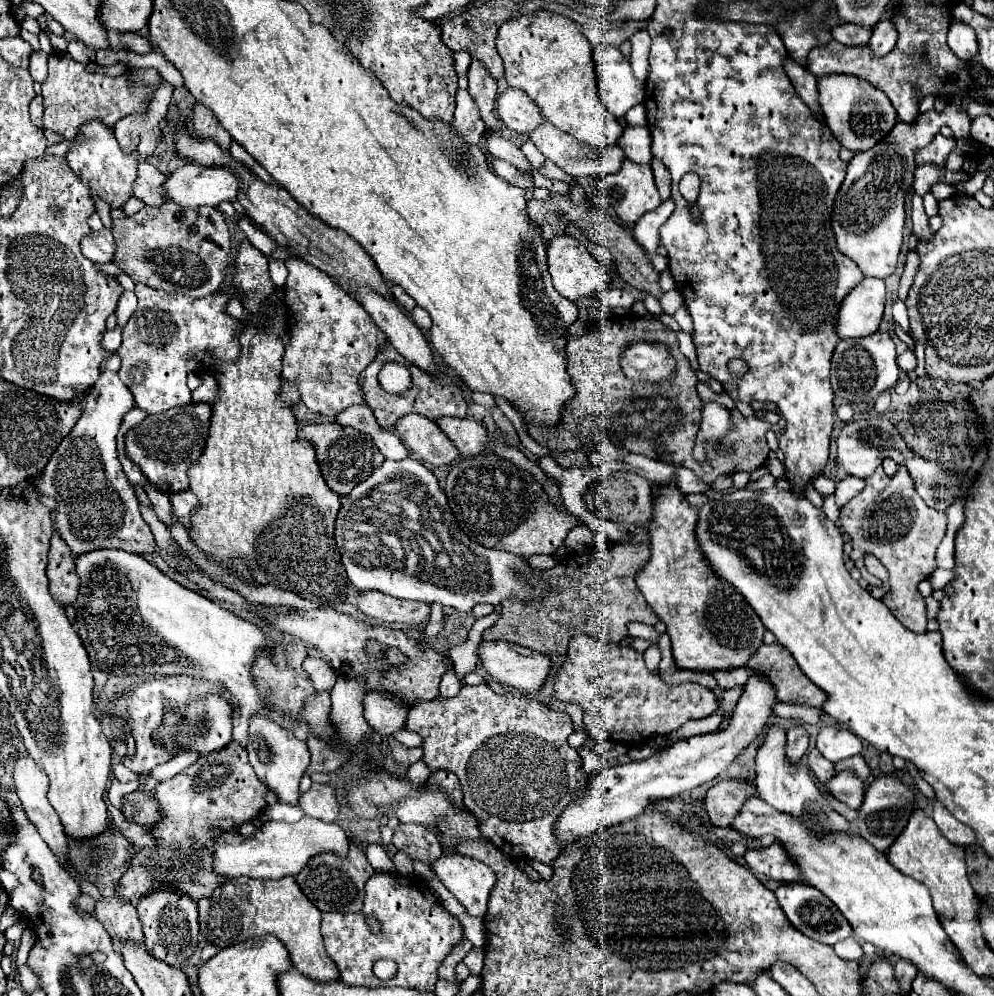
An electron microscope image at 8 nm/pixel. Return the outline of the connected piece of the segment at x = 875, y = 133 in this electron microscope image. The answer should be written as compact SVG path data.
M828 74L818 78L818 102L826 126L832 130L836 140L852 152L870 150L874 144L888 136L898 120L890 98L882 90L868 84L868 80L850 74Z

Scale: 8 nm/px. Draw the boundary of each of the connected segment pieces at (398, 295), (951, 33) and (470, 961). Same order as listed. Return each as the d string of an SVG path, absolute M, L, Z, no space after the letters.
M394 284L394 286L392 286L392 294L394 294L396 304L398 304L398 306L402 306L406 312L410 312L410 310L416 306L414 298L412 298L404 288L400 288L398 284Z
M956 20L948 30L948 46L964 62L970 62L978 54L978 42L974 30L960 20Z
M472 948L472 952L464 958L464 964L468 966L470 974L480 976L482 966L484 966L484 950L482 950L482 948Z

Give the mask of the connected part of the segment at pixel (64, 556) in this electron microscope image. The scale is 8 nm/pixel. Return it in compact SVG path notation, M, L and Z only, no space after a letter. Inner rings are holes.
M54 532L50 540L50 552L48 552L48 580L52 596L62 602L64 606L74 602L80 588L80 578L76 574L74 554L70 552L68 544L60 538L58 532Z

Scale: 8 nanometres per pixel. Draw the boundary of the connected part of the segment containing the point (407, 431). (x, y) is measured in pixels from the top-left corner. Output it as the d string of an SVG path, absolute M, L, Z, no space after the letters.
M406 414L396 424L394 430L398 432L400 440L424 462L432 466L446 466L454 464L458 460L458 450L446 436L442 436L442 430L438 426L420 416L420 414Z

